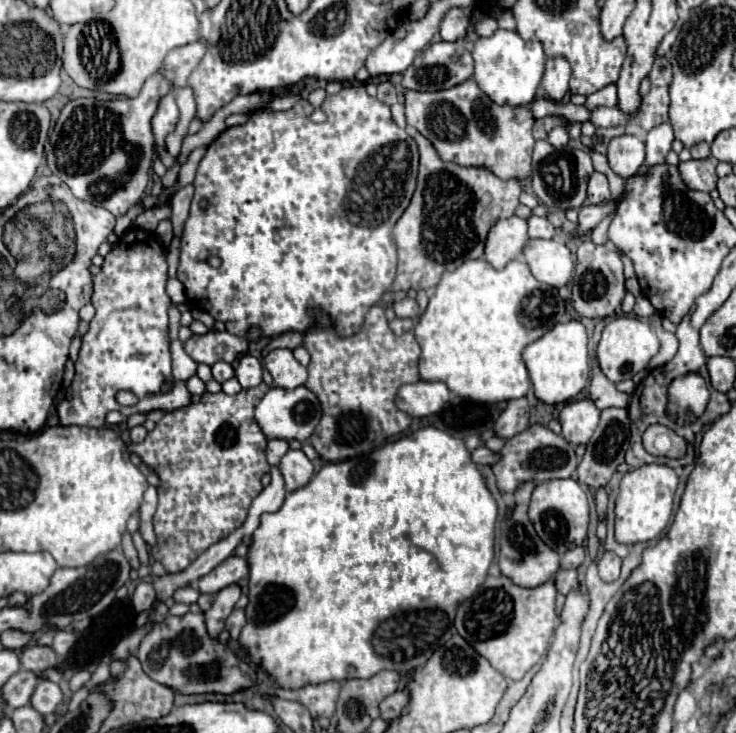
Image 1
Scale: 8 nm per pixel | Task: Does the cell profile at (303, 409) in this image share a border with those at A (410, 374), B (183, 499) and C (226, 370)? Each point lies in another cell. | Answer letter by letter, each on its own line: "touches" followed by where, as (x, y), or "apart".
A: touches (320, 406)
B: touches (255, 418)
C: apart

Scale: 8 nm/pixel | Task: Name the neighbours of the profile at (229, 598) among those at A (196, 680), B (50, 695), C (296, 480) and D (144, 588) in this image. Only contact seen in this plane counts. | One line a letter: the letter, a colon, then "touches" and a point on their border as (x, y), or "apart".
A: touches (206, 628)
B: apart
C: apart
D: apart

